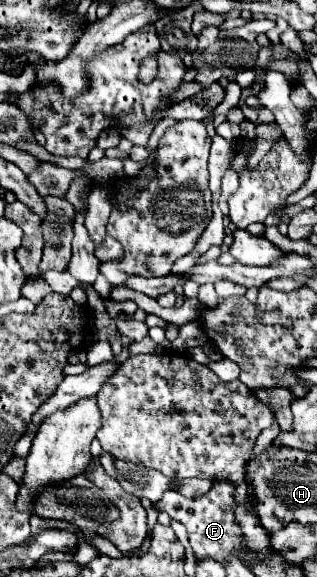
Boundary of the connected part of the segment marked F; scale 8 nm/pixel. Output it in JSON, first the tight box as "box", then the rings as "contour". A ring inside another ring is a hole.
{"box":[155,483,239,561],"contour":[[[213,483],[211,491],[199,499],[185,499],[177,491],[167,491],[155,507],[159,511],[165,511],[171,519],[181,521],[189,531],[189,543],[197,557],[213,557],[215,561],[225,561],[227,555],[239,555],[239,525],[235,523],[235,501],[233,501],[233,483]]]}

